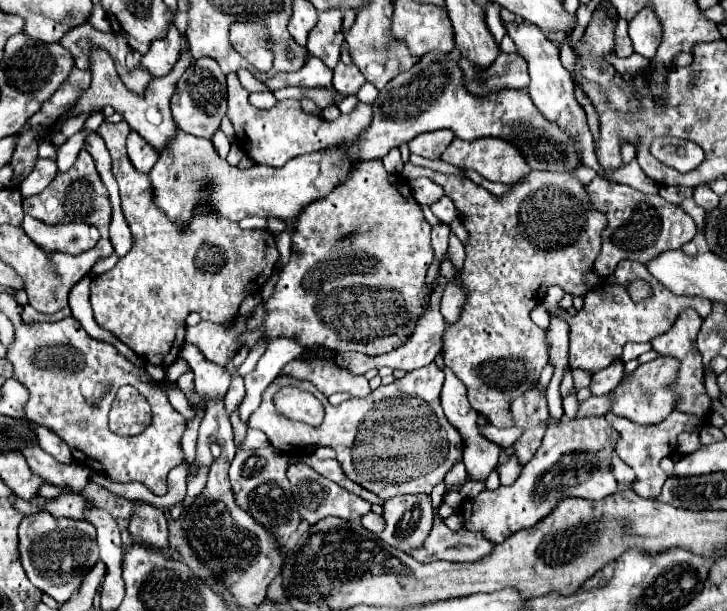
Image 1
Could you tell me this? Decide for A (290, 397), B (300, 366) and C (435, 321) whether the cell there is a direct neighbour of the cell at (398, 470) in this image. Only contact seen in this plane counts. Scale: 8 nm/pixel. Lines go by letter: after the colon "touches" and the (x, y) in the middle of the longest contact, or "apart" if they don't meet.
A: touches (295, 419)
B: touches (308, 381)
C: touches (420, 367)

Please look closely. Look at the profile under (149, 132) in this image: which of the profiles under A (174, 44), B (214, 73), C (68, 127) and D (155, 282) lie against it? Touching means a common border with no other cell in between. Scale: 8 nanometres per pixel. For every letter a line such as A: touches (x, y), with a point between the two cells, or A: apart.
A: touches (173, 65)
B: touches (173, 95)
C: touches (83, 112)
D: touches (127, 124)

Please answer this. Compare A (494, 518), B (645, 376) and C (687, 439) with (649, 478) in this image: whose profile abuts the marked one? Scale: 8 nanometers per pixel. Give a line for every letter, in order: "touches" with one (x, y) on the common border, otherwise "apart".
A: touches (612, 429)
B: touches (638, 422)
C: touches (682, 432)

